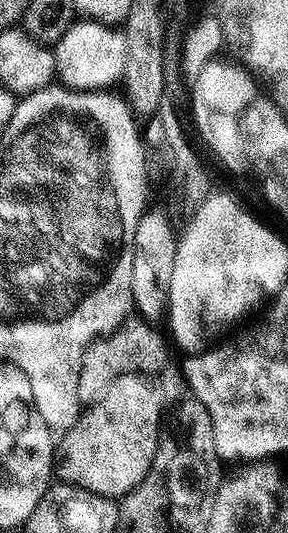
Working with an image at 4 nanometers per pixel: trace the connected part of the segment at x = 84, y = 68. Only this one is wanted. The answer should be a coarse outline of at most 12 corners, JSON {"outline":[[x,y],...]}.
{"outline":[[81,18],[57,41],[56,79],[75,92],[122,83],[127,42]]}

